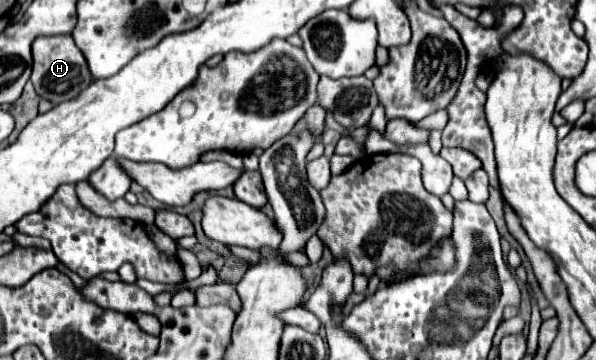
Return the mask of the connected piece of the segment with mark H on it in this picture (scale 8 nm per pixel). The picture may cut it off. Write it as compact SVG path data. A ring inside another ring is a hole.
M71 34L63 36L39 36L33 42L33 74L31 82L35 86L35 92L41 98L51 100L53 104L61 104L65 100L75 98L87 84L91 84L91 74L85 62L85 56L77 48Z

